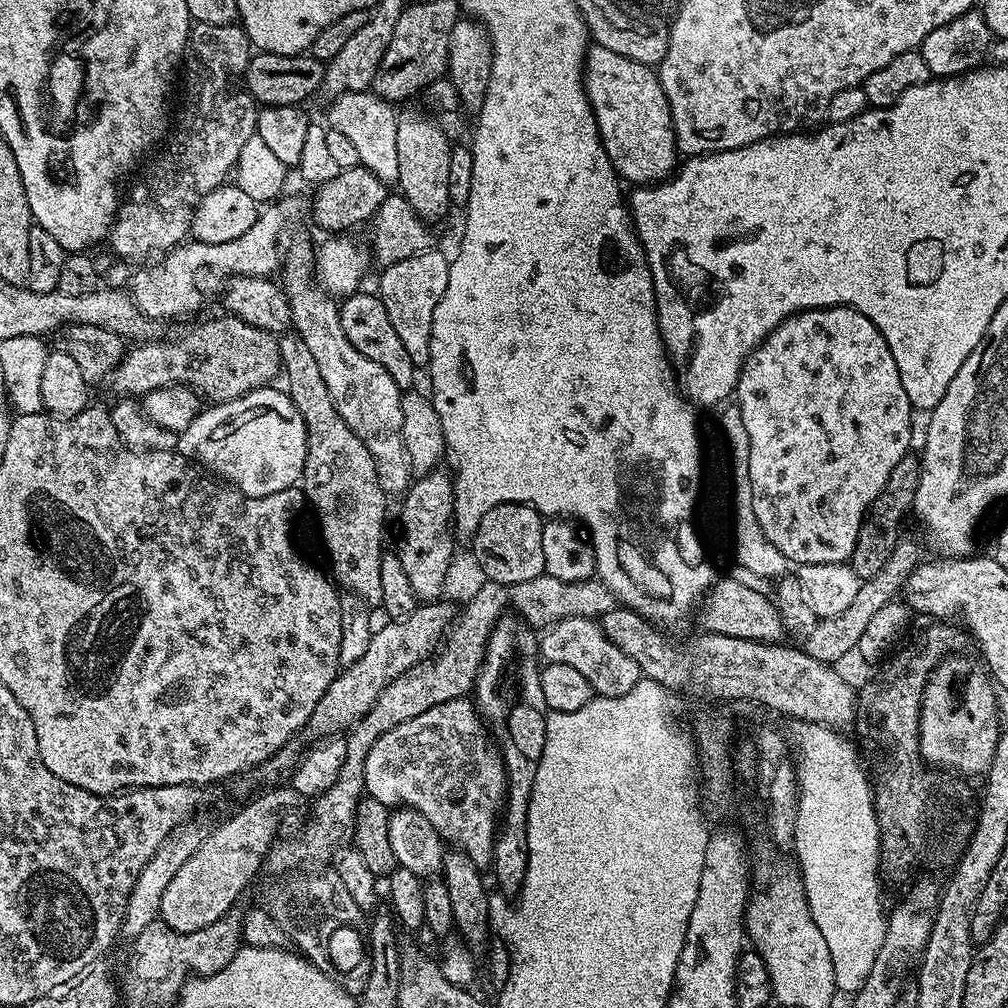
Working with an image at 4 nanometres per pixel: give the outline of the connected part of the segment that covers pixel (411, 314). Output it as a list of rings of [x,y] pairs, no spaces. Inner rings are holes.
[[[429,250],[414,258],[387,265],[380,276],[380,301],[386,306],[386,314],[390,314],[390,322],[394,322],[394,330],[398,333],[402,346],[406,346],[406,354],[410,354],[410,362],[417,366],[427,365],[430,358],[434,306],[438,306],[450,278],[449,257],[436,251]]]

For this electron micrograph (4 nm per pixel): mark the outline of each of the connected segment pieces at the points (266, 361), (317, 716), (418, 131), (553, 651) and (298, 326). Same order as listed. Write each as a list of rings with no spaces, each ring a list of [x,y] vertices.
[[[231,314],[224,316],[188,326],[166,340],[131,347],[127,351],[130,366],[136,366],[138,372],[146,372],[146,386],[160,389],[174,384],[186,385],[211,403],[230,401],[271,385],[283,367],[277,337]]]
[[[421,603],[405,620],[384,622],[381,628],[379,625],[373,631],[366,654],[337,674],[330,682],[326,694],[322,694],[314,706],[307,727],[316,728],[317,737],[332,738],[347,733],[353,724],[365,716],[370,706],[374,706],[378,694],[382,694],[391,680],[415,668],[437,647],[438,641],[447,633],[454,620],[454,608],[452,612],[450,605],[440,603]]]
[[[416,108],[397,115],[398,176],[395,183],[400,186],[399,195],[410,202],[417,216],[435,222],[450,209],[450,154],[454,144],[439,123],[429,116],[420,116]]]
[[[566,617],[543,629],[539,637],[540,654],[547,663],[570,666],[586,678],[589,689],[596,696],[621,696],[630,694],[634,686],[642,679],[638,662],[624,654],[610,640],[604,629],[595,619],[586,617]]]
[[[304,236],[294,237],[289,244],[287,241],[282,252],[282,287],[290,306],[292,328],[295,335],[306,342],[314,362],[318,362],[322,382],[326,382],[326,390],[330,390],[330,398],[342,422],[362,438],[366,450],[370,450],[376,460],[378,486],[386,490],[390,484],[404,484],[410,479],[410,461],[404,431],[402,390],[394,378],[386,374],[386,366],[370,362],[366,354],[350,346],[350,338],[346,338],[346,330],[342,330],[337,301],[314,282],[317,279],[316,254],[314,244],[312,248]]]

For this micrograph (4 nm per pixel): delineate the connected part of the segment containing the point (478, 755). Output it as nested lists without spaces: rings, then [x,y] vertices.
[[[471,699],[442,702],[426,710],[426,714],[418,714],[418,718],[410,718],[410,722],[394,726],[394,730],[382,734],[382,738],[370,746],[366,762],[368,767],[364,790],[367,795],[389,806],[418,810],[418,814],[422,814],[422,818],[427,818],[430,826],[438,830],[440,837],[466,853],[477,868],[484,870],[491,865],[498,821],[508,791],[508,776],[504,772],[504,760],[499,747],[490,739],[490,733]]]

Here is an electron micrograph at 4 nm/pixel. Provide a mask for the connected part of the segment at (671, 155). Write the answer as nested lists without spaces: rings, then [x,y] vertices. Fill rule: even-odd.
[[[599,46],[589,47],[584,61],[584,92],[592,107],[602,146],[617,173],[625,181],[628,179],[629,185],[651,186],[673,175],[678,164],[676,131],[672,128],[670,106],[660,85],[660,77],[649,65],[622,58],[622,54],[614,54]]]

